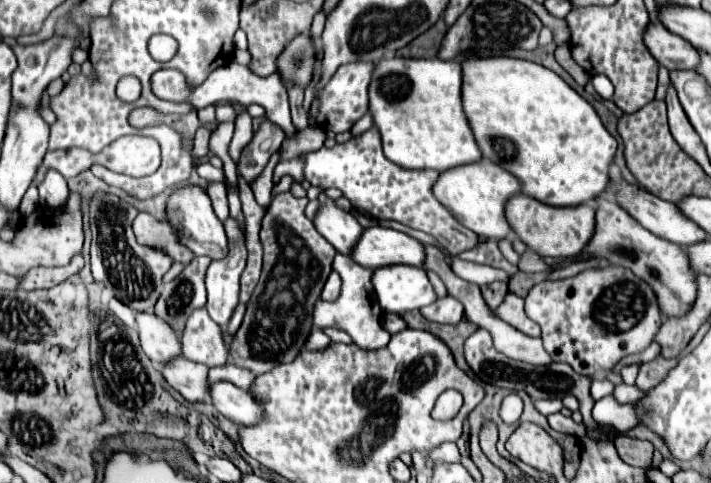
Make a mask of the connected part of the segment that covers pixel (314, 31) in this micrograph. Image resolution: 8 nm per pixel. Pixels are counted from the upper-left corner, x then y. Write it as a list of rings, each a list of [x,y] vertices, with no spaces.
[[[321,9],[318,14],[313,19],[312,26],[310,28],[310,36],[311,38],[317,42],[321,38],[322,31],[324,30],[326,16],[324,16],[324,12]]]

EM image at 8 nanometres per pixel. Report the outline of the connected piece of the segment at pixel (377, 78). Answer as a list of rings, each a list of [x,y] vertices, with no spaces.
[[[380,60],[370,82],[370,114],[382,134],[386,158],[402,168],[446,172],[484,160],[462,108],[462,66],[456,60]]]

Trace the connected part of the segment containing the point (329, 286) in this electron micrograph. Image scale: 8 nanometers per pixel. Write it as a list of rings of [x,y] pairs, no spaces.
[[[332,270],[332,274],[328,276],[326,284],[324,284],[324,290],[322,290],[322,300],[334,300],[340,292],[340,276],[338,272]]]

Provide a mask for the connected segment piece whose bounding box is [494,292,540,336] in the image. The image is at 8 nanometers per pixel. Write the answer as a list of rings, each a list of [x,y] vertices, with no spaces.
[[[508,294],[506,300],[494,310],[496,316],[500,316],[504,322],[508,322],[510,326],[518,328],[520,332],[528,334],[528,336],[540,336],[540,328],[538,324],[534,324],[526,312],[524,312],[524,298],[516,296],[516,294]]]

